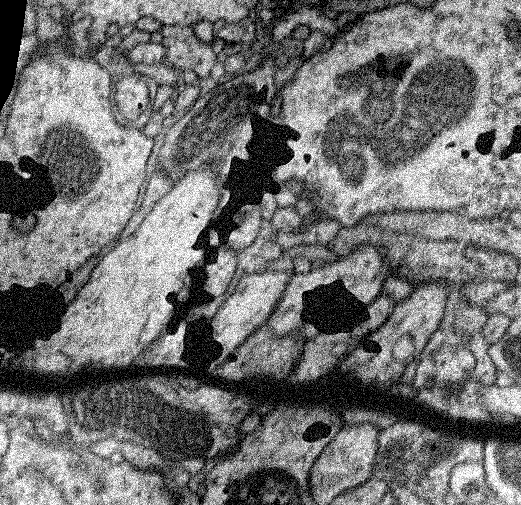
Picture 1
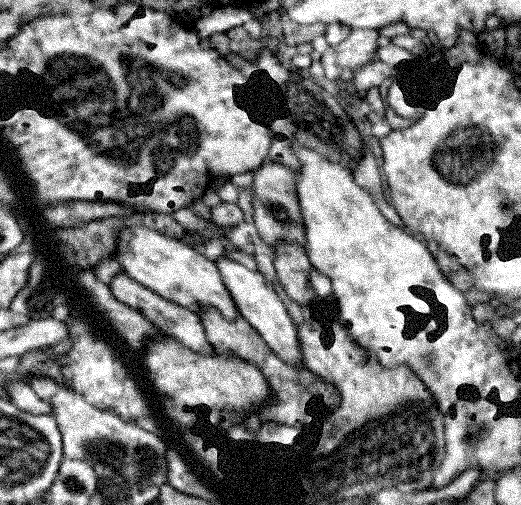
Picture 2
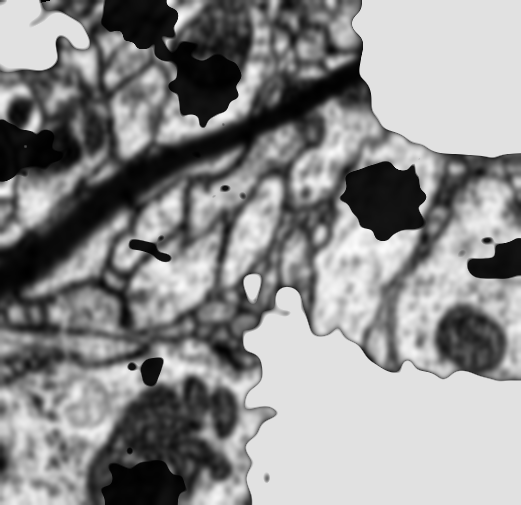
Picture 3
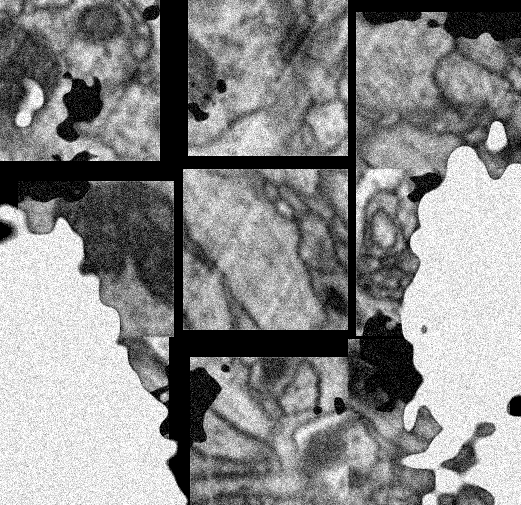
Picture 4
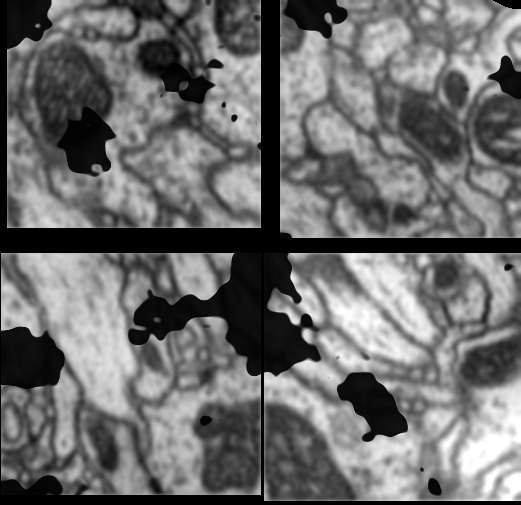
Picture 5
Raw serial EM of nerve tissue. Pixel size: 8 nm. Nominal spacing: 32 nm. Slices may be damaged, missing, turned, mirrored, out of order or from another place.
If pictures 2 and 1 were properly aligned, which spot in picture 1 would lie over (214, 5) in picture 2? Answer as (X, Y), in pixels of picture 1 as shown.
(321, 6)

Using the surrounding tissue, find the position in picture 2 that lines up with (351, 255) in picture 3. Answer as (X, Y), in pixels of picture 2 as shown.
(352, 259)

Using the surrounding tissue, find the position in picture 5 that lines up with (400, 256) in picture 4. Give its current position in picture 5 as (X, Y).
(24, 452)

